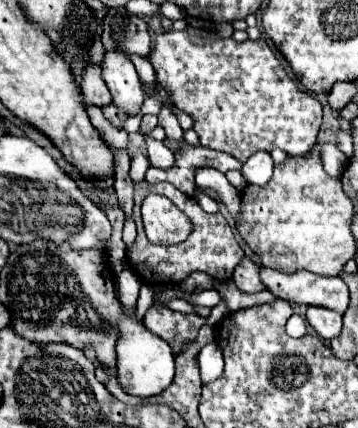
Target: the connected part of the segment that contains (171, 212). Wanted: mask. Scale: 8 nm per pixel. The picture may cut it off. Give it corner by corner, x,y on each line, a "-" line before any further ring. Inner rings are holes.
148,196
142,204
142,220
150,242
180,244
192,232
190,218
164,196

